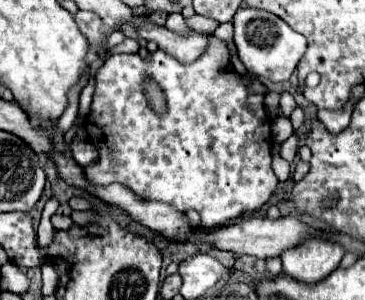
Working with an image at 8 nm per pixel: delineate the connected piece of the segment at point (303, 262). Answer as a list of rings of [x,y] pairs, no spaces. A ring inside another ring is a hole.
[[[305,242],[301,250],[287,250],[281,254],[283,274],[301,284],[317,284],[325,280],[341,262],[345,250],[333,242]]]

